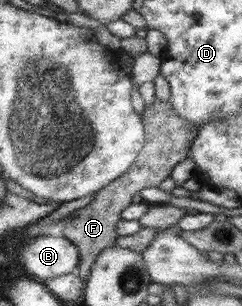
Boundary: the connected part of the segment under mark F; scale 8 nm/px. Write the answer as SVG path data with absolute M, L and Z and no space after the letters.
M155 97L153 103L144 105L142 115L147 142L144 143L132 166L114 182L98 190L88 205L68 215L67 221L58 231L58 234L75 244L79 251L79 265L75 267L74 272L81 279L83 287L91 265L98 258L99 253L115 243L116 224L121 220L122 210L137 199L140 189L157 187L164 178L170 176L175 165L188 155L191 142L196 137L198 127L180 117L169 101Z

